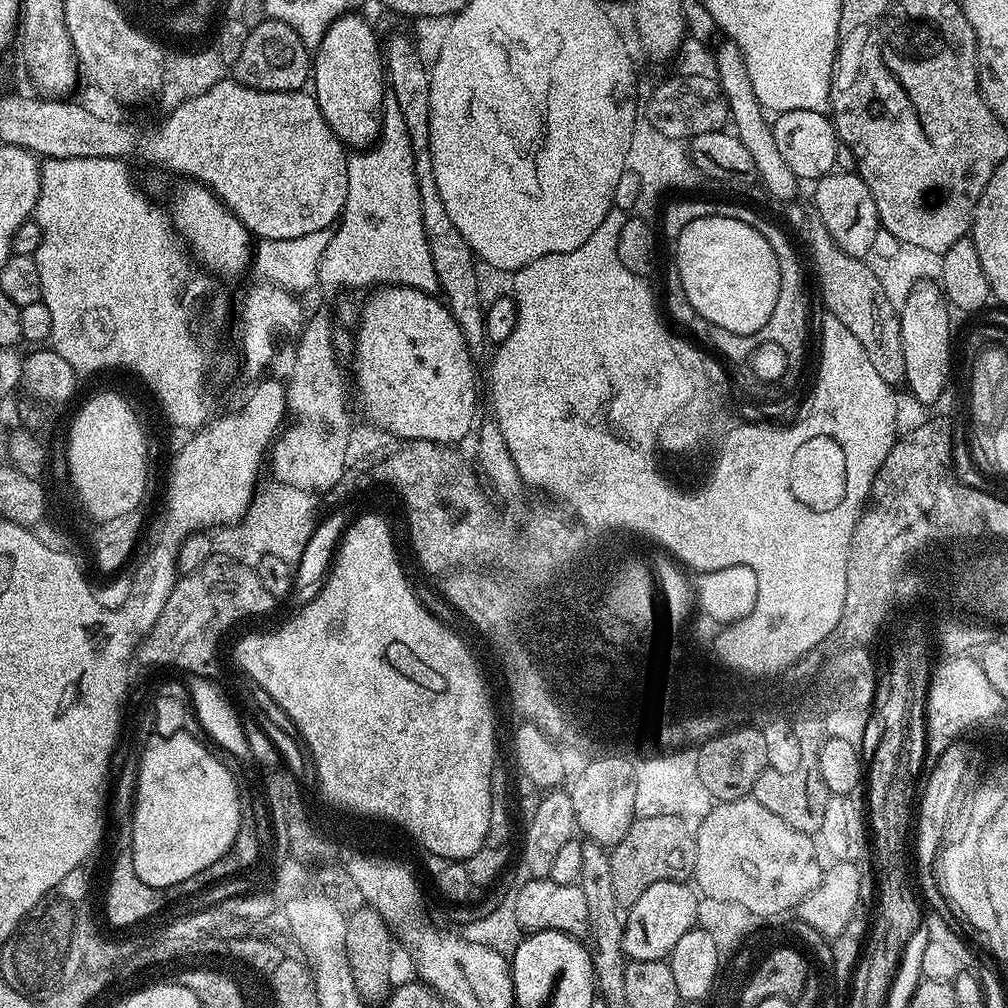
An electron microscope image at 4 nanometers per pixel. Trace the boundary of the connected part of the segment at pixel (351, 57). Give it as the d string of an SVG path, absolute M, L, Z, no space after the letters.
M345 14L337 18L314 50L310 60L310 88L322 110L322 118L326 118L330 130L334 130L336 137L349 149L363 150L373 147L380 139L386 73L382 59L382 44L381 41L376 41L375 30L362 17L352 15Z

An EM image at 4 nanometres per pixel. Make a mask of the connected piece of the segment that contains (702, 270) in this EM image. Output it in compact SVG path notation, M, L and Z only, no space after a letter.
M704 216L685 226L674 248L674 265L681 276L682 289L701 321L709 320L711 327L744 336L762 330L770 322L778 302L778 259L754 226L735 218Z

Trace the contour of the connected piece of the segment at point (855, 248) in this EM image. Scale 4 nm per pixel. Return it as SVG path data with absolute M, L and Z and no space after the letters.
M833 170L822 179L815 181L816 188L816 212L819 223L826 226L826 230L830 234L830 238L834 238L836 245L846 254L867 257L871 253L873 246L878 243L878 235L881 231L880 219L878 218L878 210L874 206L874 198L870 194L870 186L866 186L866 182L862 182L862 178L857 176L852 170Z

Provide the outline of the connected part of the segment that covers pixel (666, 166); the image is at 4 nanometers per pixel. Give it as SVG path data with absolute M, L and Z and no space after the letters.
M647 122L639 123L632 131L630 147L627 150L627 169L636 172L640 179L639 194L631 213L633 217L649 222L657 217L662 204L659 197L662 194L676 188L692 188L700 180L699 172L687 152L687 145L683 141L659 135Z

